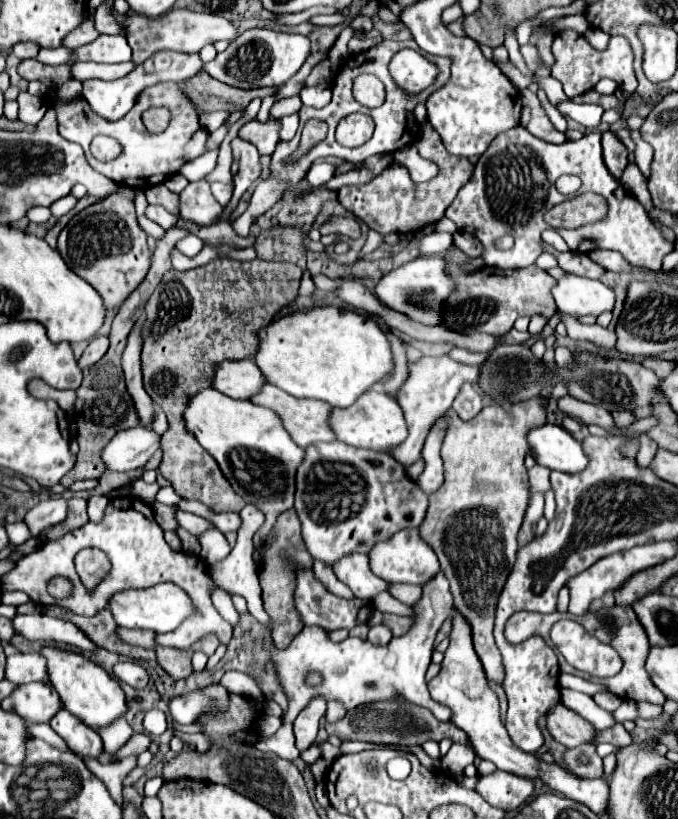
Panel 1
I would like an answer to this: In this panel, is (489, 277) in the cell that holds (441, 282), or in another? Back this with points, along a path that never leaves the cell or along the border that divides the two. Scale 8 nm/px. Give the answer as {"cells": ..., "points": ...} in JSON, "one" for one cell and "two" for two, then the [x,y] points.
{"cells":"two","points":[[444,255],[448,263],[447,273],[453,275],[456,285],[455,290],[450,294],[450,297],[447,297],[444,304],[444,325]]}

